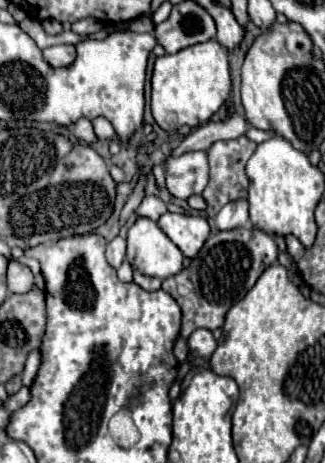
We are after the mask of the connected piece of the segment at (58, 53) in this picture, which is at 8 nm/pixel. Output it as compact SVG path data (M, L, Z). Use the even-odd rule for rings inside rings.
M60 44L60 46L50 46L44 50L44 58L52 68L64 68L70 66L76 60L76 46L72 44Z

